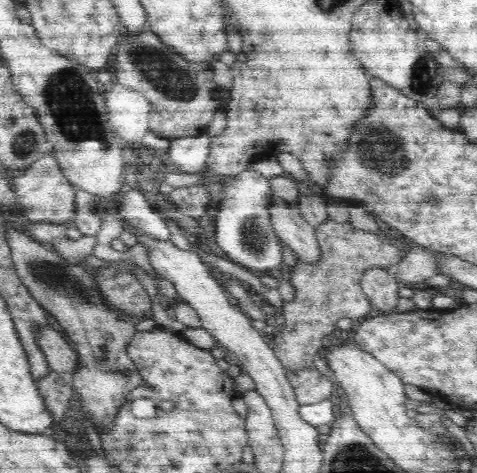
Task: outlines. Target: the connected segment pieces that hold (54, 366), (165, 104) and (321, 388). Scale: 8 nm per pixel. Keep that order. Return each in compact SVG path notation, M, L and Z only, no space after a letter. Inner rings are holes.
M40 330L39 344L51 371L61 374L78 370L78 353L56 330Z
M144 29L141 33L123 32L115 48L116 54L111 63L114 81L141 92L148 99L150 131L168 139L204 133L222 101L221 90L213 79L211 63L186 60L170 45L164 44L150 29ZM164 122L170 122L172 128L164 128Z
M318 370L312 372L287 372L288 383L292 384L296 400L302 404L316 404L330 398L335 390L333 382L324 378Z

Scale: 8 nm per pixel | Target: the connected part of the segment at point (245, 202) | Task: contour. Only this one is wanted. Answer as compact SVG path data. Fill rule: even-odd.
M244 170L236 175L232 182L227 184L223 197L219 205L216 206L218 213L216 214L215 225L215 242L234 262L241 264L246 269L269 271L276 274L282 264L282 244L280 237L274 232L274 227L270 222L270 181L268 178L260 175L256 171Z

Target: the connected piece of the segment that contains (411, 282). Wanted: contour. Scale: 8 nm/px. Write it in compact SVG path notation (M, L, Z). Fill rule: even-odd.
M422 246L408 249L403 261L396 264L392 272L396 281L414 287L424 286L427 278L440 274L436 269L436 255Z

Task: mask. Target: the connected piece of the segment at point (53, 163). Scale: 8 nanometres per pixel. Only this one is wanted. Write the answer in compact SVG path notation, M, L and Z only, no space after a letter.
M43 155L30 167L24 169L20 176L10 180L13 196L21 206L24 217L30 221L64 224L66 220L74 218L76 203L74 200L74 186L64 176L62 168L58 166L56 158L52 155Z

